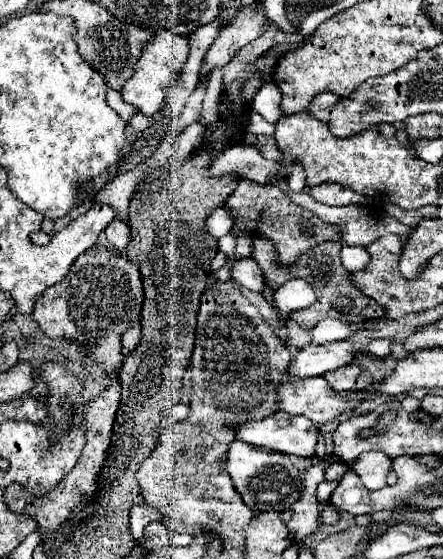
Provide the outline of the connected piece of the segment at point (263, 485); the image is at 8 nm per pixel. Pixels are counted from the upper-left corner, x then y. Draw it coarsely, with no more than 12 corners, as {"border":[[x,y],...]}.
{"border":[[232,443],[226,473],[254,511],[300,499],[288,455]]}

